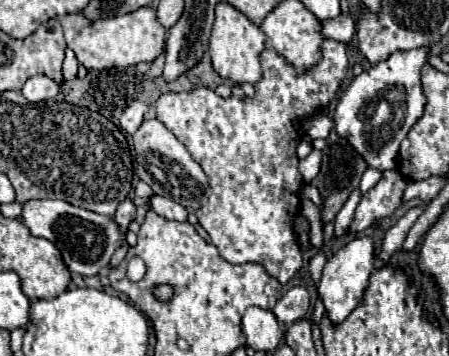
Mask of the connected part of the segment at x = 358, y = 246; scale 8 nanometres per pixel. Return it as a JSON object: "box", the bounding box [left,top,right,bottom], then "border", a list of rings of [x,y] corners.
{"box":[317,236,375,324],"border":[[[355,236],[351,242],[347,242],[341,250],[337,250],[327,260],[317,290],[319,290],[319,296],[323,298],[323,304],[331,322],[335,324],[343,322],[359,304],[365,292],[365,286],[369,282],[369,276],[375,270],[373,262],[375,262],[375,240],[371,236]]]}

